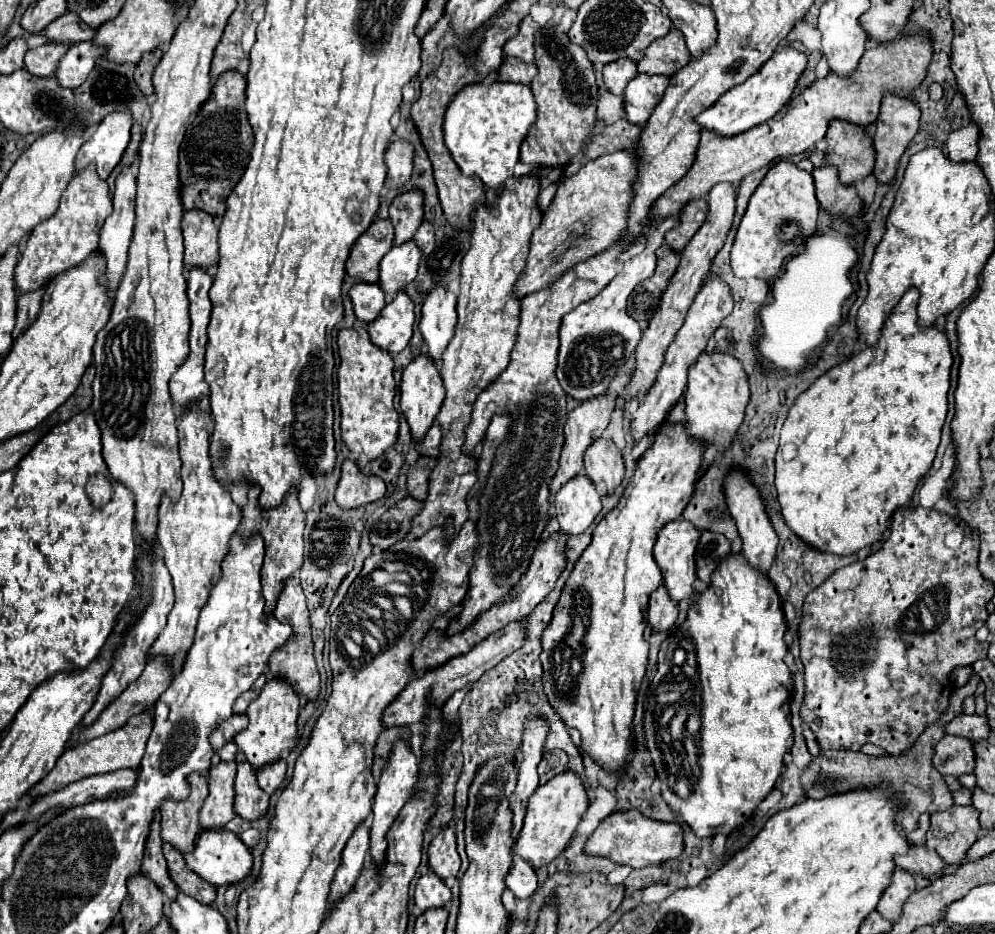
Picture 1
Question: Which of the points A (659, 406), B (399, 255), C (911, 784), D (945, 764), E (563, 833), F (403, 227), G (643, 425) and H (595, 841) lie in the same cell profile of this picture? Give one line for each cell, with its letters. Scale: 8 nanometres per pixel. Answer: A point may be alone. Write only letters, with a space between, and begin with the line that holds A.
A G
B
C
D
E
F
H

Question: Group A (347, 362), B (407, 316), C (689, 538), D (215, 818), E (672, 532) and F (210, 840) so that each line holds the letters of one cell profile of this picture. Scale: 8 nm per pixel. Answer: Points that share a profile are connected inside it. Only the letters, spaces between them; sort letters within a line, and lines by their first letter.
A
B
C E
D
F

